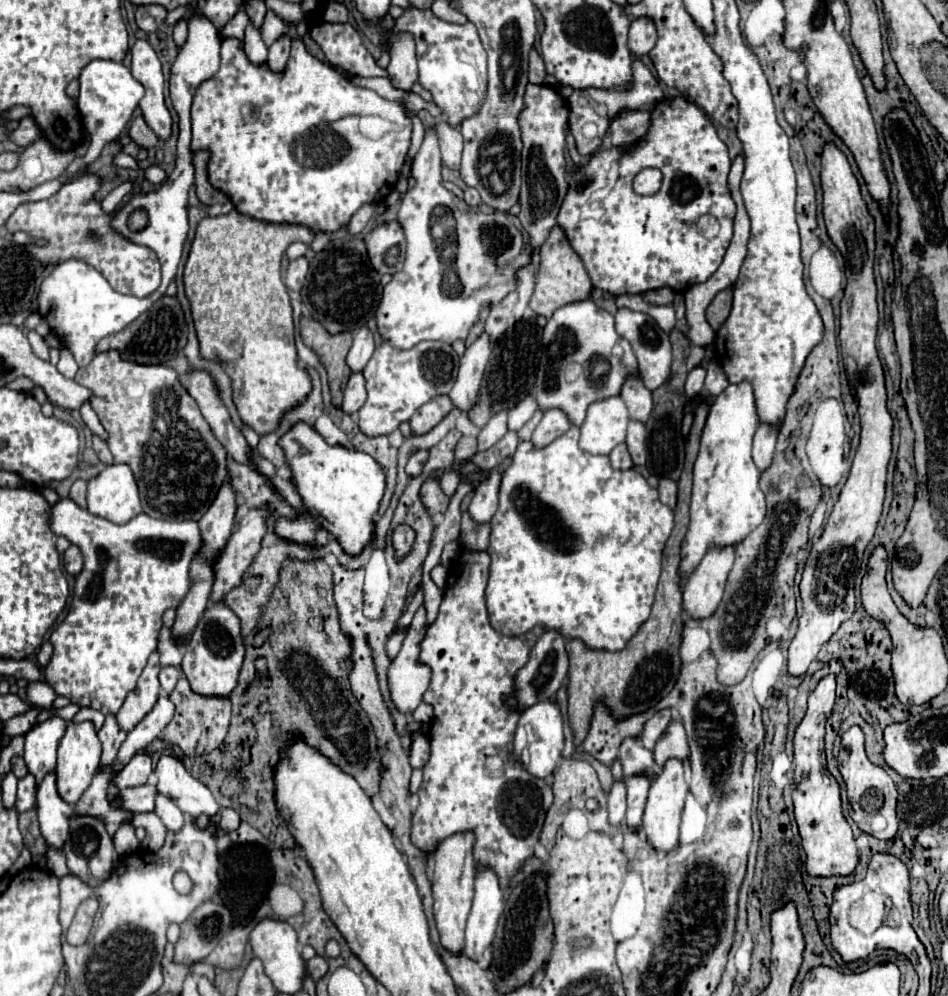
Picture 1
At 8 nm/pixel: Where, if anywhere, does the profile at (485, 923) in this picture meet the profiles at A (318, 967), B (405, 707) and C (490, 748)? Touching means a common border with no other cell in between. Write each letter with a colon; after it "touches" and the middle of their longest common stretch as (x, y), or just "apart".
A: apart
B: apart
C: touches (495, 875)

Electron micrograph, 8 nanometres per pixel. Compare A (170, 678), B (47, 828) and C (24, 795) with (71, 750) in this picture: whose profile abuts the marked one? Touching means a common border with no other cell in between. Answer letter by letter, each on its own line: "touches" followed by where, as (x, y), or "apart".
A: apart
B: touches (59, 792)
C: apart

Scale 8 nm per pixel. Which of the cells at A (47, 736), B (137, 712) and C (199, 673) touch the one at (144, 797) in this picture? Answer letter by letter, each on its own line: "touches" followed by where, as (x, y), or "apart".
A: apart
B: apart
C: apart

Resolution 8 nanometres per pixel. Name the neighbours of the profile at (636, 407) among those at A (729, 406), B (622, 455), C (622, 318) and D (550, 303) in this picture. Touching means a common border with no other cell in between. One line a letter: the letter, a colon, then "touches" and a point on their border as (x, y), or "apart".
A: apart
B: apart
C: touches (645, 385)
D: apart

